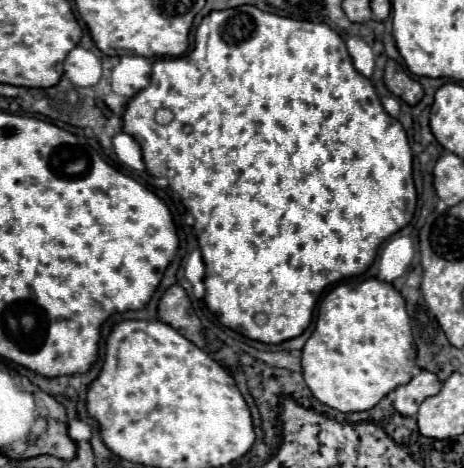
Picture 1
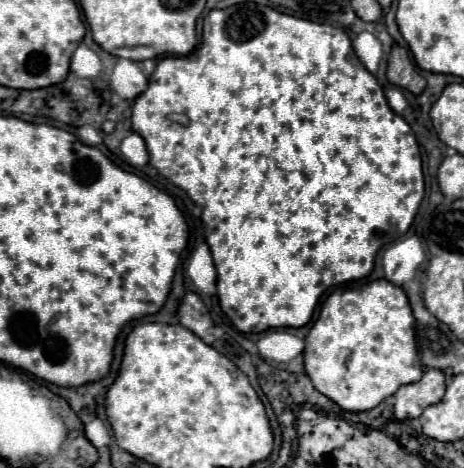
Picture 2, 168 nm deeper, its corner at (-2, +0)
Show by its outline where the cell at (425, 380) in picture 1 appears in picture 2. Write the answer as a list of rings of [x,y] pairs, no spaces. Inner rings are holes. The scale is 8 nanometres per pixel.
[[[427,370],[415,384],[407,384],[395,392],[395,416],[399,420],[419,418],[421,412],[437,404],[445,394],[445,376],[439,370]]]

